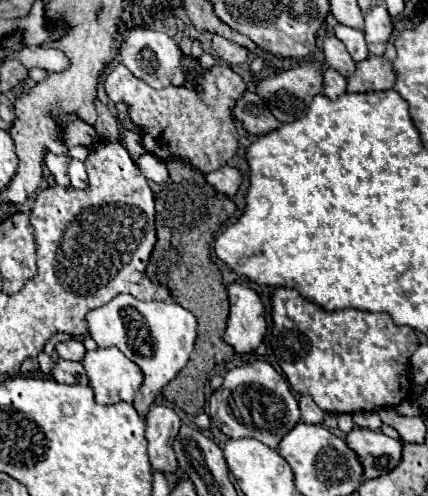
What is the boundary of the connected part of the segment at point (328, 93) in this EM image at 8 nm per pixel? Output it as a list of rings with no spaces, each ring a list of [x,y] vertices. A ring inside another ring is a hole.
[[[326,68],[326,70],[322,72],[322,76],[324,76],[324,90],[322,90],[322,94],[324,94],[326,98],[336,100],[340,94],[346,92],[346,78],[342,78],[336,70]]]

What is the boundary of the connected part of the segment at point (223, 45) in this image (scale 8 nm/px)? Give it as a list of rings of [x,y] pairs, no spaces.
[[[214,34],[214,38],[212,38],[212,48],[228,64],[242,64],[248,60],[246,48],[242,48],[242,46],[238,46],[238,44],[234,44],[234,42],[218,36],[218,34]]]

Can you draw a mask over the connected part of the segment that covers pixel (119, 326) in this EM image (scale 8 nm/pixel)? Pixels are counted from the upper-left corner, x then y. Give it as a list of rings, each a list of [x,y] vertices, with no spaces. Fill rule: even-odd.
[[[118,294],[108,304],[86,314],[88,332],[100,348],[116,346],[144,372],[144,382],[132,406],[140,416],[160,390],[184,368],[196,340],[196,318],[176,302],[142,302],[130,294]]]

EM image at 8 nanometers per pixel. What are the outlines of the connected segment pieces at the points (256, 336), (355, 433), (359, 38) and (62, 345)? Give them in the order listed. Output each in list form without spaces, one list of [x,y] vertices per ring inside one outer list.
[[[234,282],[228,288],[230,318],[224,332],[224,342],[234,348],[236,354],[250,354],[258,348],[266,332],[264,306],[260,296],[242,282]]]
[[[354,428],[346,434],[344,440],[356,452],[366,480],[378,478],[398,466],[402,444],[400,440],[388,438],[380,430]]]
[[[336,24],[334,26],[334,36],[344,42],[344,46],[348,48],[348,52],[350,52],[350,56],[352,56],[354,62],[360,62],[360,60],[368,58],[370,52],[366,48],[366,40],[364,40],[364,36],[362,36],[360,30],[344,26],[344,24]]]
[[[72,338],[72,340],[66,340],[66,342],[58,342],[56,344],[56,352],[64,360],[76,360],[76,362],[80,362],[82,356],[84,356],[84,352],[86,352],[86,348],[82,346],[80,340]]]

